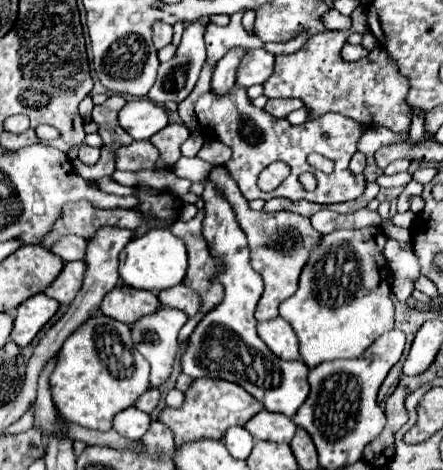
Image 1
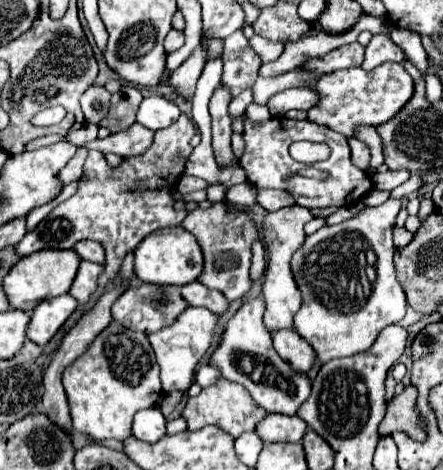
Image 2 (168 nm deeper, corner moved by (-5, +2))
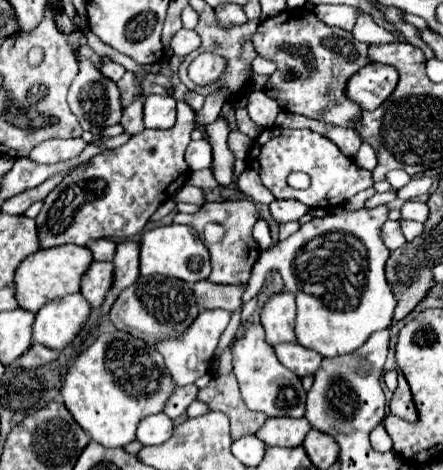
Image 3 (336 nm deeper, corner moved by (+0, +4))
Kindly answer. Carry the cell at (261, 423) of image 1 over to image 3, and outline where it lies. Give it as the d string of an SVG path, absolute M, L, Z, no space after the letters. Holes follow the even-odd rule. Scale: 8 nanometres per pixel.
M267 418L265 424L255 432L267 446L301 446L311 424L305 418Z

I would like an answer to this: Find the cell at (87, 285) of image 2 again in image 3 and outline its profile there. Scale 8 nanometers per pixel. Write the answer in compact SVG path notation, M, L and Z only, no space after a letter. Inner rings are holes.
M93 262L81 286L81 294L89 300L91 306L101 306L107 292L113 284L113 264L111 262Z

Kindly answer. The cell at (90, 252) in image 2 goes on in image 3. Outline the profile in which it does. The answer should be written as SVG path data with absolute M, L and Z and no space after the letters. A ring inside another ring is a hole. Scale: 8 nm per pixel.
M93 240L87 246L93 252L95 260L107 260L107 262L113 260L115 250L117 250L117 242L115 240Z

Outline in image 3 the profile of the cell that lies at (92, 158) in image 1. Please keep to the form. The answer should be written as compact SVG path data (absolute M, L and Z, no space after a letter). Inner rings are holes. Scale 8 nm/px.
M177 102L177 122L169 130L143 130L127 144L113 152L101 152L91 158L87 166L77 168L69 174L55 190L43 200L43 208L37 214L37 230L41 236L41 246L63 246L79 244L85 246L97 238L125 240L143 230L151 214L159 204L169 200L173 192L185 184L189 168L183 158L193 132L191 106L187 102Z

